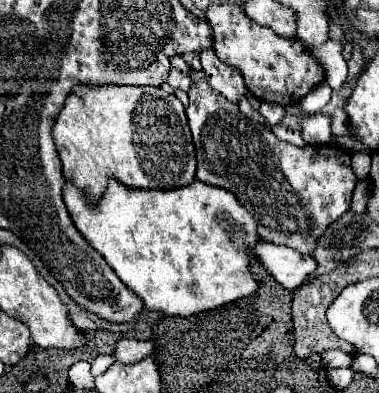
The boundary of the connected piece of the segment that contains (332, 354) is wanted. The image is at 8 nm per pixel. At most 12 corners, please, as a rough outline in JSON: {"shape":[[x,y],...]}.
{"shape":[[341,350],[321,352],[327,368],[349,366],[353,356]]}

